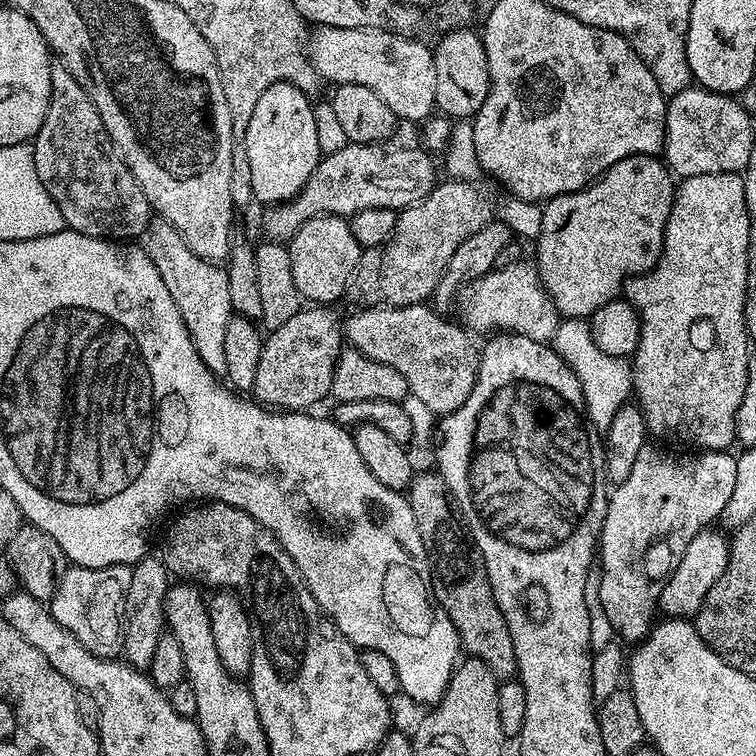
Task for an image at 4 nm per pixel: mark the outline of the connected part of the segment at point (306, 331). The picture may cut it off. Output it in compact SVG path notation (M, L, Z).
M328 306L305 307L294 314L290 322L267 333L262 358L258 358L258 374L254 377L251 390L251 395L261 405L273 410L299 412L311 409L311 404L319 400L329 399L336 363L346 344L342 320L332 311Z

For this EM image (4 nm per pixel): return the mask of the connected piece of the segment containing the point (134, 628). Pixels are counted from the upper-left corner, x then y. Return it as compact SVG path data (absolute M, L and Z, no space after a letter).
M148 554L137 564L131 565L130 590L124 599L124 623L122 625L122 656L133 668L147 669L158 638L165 631L164 599L168 597L170 573L159 555Z

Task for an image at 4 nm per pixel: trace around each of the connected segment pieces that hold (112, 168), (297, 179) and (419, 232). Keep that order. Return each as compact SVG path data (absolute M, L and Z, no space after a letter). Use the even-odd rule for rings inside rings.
M63 66L52 69L50 78L50 102L46 110L46 118L31 141L30 147L34 154L34 170L38 170L38 178L42 178L42 186L54 198L58 210L62 210L65 225L78 234L93 236L99 240L113 242L132 242L143 237L154 213L148 206L146 194L142 194L142 186L134 178L134 174L124 164L124 159L112 145L106 134L106 126L102 126L102 118L94 106L94 102L78 86L74 74Z
M278 82L264 91L254 105L254 114L250 114L243 146L253 197L265 206L295 199L320 162L322 153L318 146L316 109L313 101L308 100L311 100L309 93L298 86Z
M451 178L437 183L431 194L412 204L409 208L399 209L396 225L392 235L376 248L365 248L360 254L360 264L356 267L354 288L360 291L363 303L368 306L410 306L425 303L435 293L440 279L444 277L450 258L454 258L454 250L470 238L470 234L478 234L482 226L491 224L494 219L494 208L488 196L479 188L479 183L470 180L454 180Z

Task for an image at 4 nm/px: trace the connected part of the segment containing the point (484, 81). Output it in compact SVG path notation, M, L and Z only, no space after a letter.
M459 28L443 33L434 44L434 74L436 75L436 108L451 118L472 118L486 102L490 82L490 66L486 58L484 41L479 31Z

